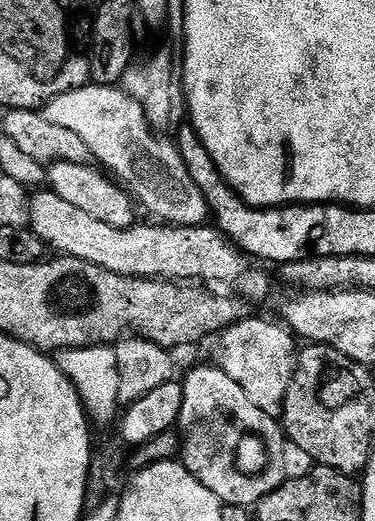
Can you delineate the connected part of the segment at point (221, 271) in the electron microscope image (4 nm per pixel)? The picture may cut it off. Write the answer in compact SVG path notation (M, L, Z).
M52 191L32 194L29 202L29 225L33 234L42 241L50 250L58 254L83 259L87 263L93 263L95 267L101 267L107 271L113 271L115 275L124 277L148 277L174 283L204 283L209 287L225 287L221 285L234 285L236 292L242 298L250 302L261 301L269 293L269 277L260 273L257 269L249 269L250 262L244 253L233 242L222 237L213 227L170 227L164 223L149 223L142 225L136 223L129 229L116 229L101 223L94 216L87 215L74 204L67 203L59 195Z

